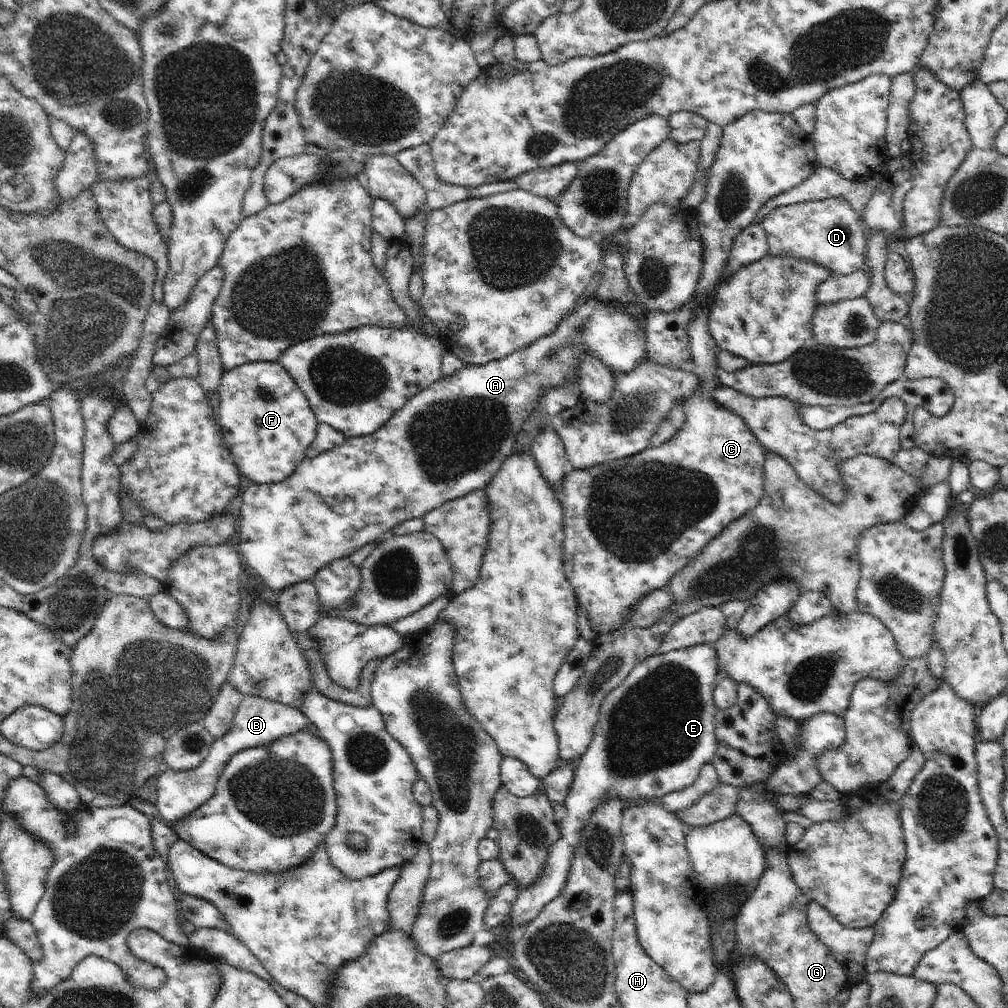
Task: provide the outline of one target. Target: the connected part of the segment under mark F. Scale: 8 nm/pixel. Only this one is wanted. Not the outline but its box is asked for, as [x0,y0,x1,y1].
[214,361,319,485]

